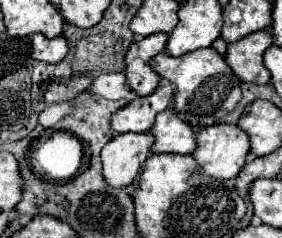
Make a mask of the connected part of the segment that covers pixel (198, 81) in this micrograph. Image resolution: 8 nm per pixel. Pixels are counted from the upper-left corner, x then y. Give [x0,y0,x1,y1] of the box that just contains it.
[149,47,241,129]

